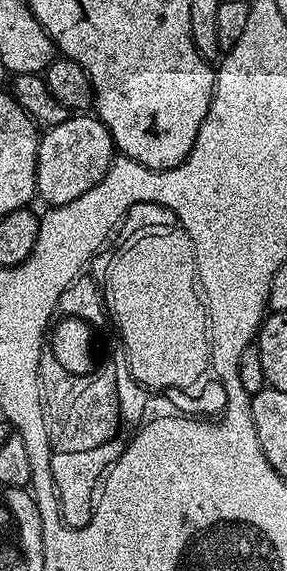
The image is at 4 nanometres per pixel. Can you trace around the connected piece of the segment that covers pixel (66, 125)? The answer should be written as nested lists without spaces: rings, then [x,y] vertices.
[[[70,115],[63,123],[59,123],[55,127],[50,129],[45,129],[44,132],[40,134],[37,143],[37,192],[36,196],[38,198],[42,197],[46,201],[46,206],[52,207],[55,205],[66,205],[71,203],[71,199],[79,199],[79,195],[83,195],[83,191],[91,191],[91,187],[95,187],[95,183],[99,183],[105,178],[105,173],[109,169],[110,165],[113,164],[115,160],[115,146],[111,135],[107,131],[105,124],[101,122],[96,115]]]

